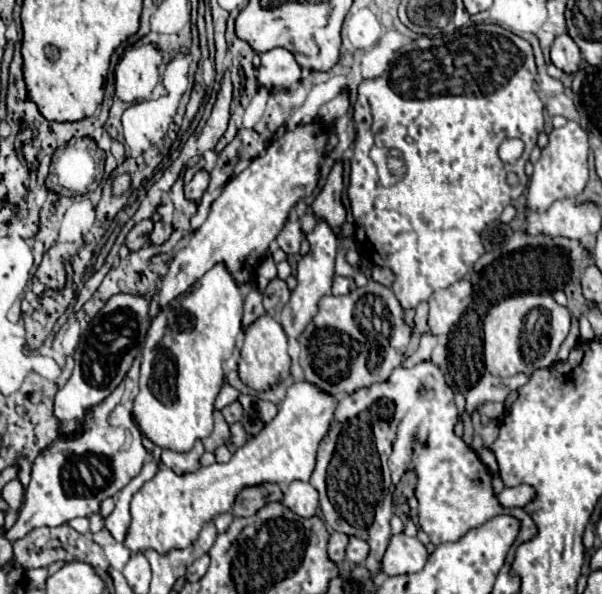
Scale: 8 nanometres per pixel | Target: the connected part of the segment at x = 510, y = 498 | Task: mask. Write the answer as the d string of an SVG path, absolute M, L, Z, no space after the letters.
M526 484L522 486L516 486L516 488L504 488L500 494L498 494L498 502L504 506L504 508L514 508L514 506L524 506L528 504L532 498L534 498L534 490Z

